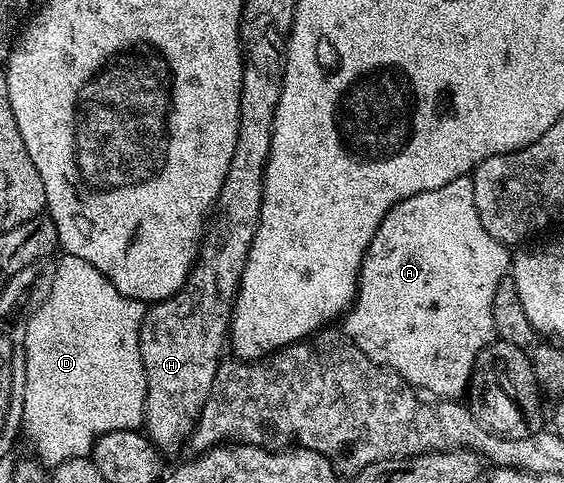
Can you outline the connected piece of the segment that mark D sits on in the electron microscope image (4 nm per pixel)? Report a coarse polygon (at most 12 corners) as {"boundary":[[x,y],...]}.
{"boundary":[[63,254],[26,320],[43,464],[146,422],[146,307]]}

